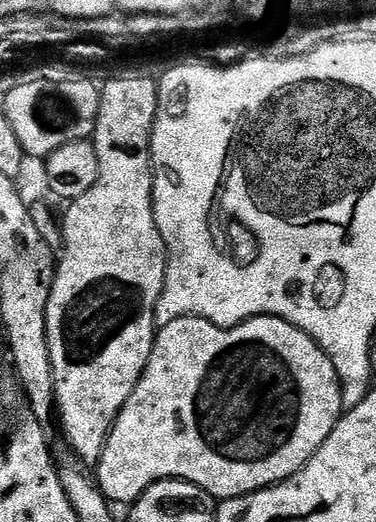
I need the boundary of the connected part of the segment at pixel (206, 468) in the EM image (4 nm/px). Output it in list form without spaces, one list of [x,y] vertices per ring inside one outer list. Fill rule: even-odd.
[[[258,316],[239,322],[237,326],[232,326],[229,330],[224,330],[205,318],[179,318],[157,329],[156,342],[152,345],[150,360],[130,400],[126,400],[119,416],[116,417],[116,423],[112,425],[112,430],[108,433],[100,461],[94,466],[96,470],[94,478],[100,491],[112,504],[135,503],[136,499],[141,498],[153,484],[165,480],[189,482],[202,488],[211,498],[217,500],[241,498],[247,494],[265,490],[268,486],[276,486],[298,473],[310,460],[310,456],[314,456],[314,452],[322,448],[326,436],[330,436],[330,432],[340,421],[344,409],[344,391],[334,364],[326,356],[326,352],[322,352],[322,348],[318,348],[318,344],[314,344],[314,340],[306,336],[306,332],[294,328],[294,324],[274,316]]]

